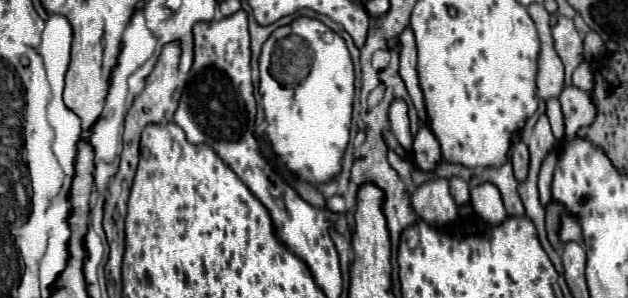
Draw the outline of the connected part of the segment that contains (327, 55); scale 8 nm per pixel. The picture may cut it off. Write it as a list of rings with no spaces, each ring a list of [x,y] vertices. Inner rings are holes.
[[[301,17],[291,25],[277,27],[261,47],[259,55],[259,93],[265,111],[267,129],[265,135],[273,145],[275,155],[289,167],[295,175],[309,181],[311,185],[323,185],[339,175],[343,165],[343,155],[349,143],[349,127],[353,113],[353,61],[345,41],[335,35],[333,43],[323,43],[319,37],[327,27],[319,19]],[[289,33],[303,37],[313,49],[311,69],[305,81],[295,87],[281,87],[269,73],[273,43]]]

